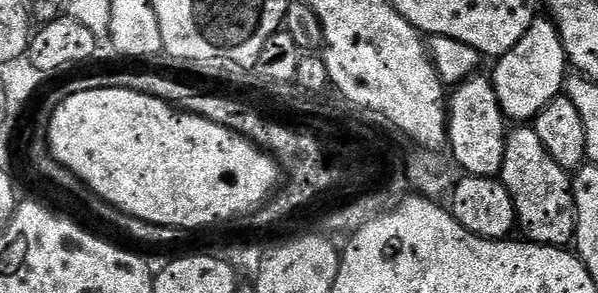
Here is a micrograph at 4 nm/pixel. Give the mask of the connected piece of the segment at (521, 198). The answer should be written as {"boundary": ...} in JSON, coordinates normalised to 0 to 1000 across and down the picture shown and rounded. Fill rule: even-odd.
{"boundary":[[[866,427],[846,468],[843,509],[843,563],[836,618],[849,645],[860,689],[865,771],[875,788],[878,812],[888,829],[903,829],[908,843],[946,843],[960,826],[960,645],[957,611],[950,587],[935,563],[926,539],[910,509],[910,481],[893,451],[891,430]]]}

